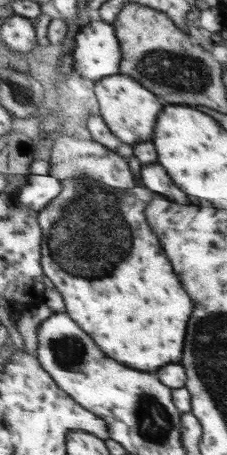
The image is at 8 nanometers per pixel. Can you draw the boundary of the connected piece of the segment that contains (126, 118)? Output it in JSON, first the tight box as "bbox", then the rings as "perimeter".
{"bbox":[95,73,164,147],"perimeter":[[[120,73],[96,82],[95,94],[101,105],[101,116],[120,141],[132,147],[142,141],[153,141],[154,127],[160,111],[164,109],[162,105],[164,101],[152,90],[142,85],[136,78]]]}

